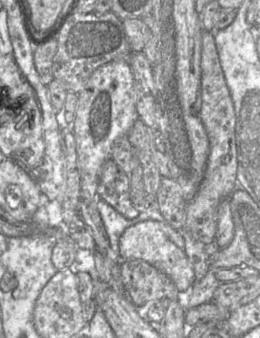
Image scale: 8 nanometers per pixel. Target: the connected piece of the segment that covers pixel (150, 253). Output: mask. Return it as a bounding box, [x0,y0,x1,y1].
[119,220,196,292]

